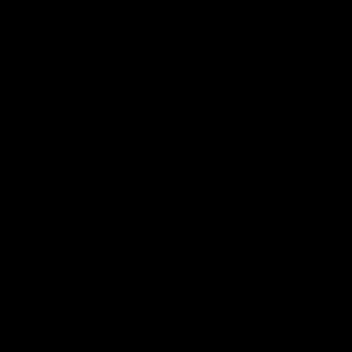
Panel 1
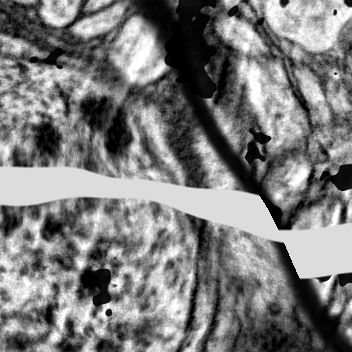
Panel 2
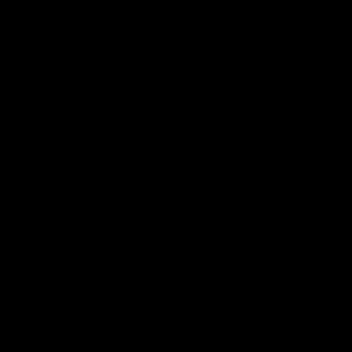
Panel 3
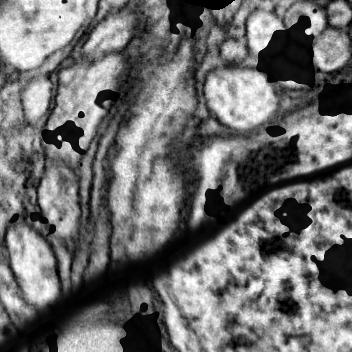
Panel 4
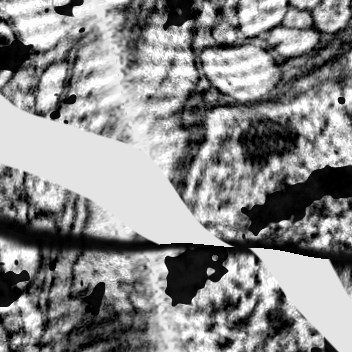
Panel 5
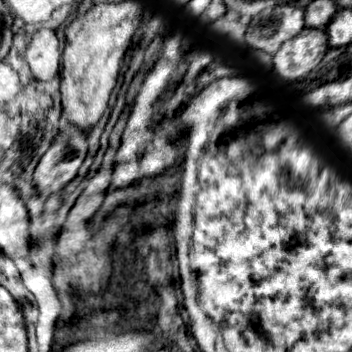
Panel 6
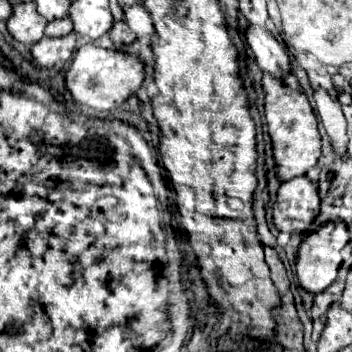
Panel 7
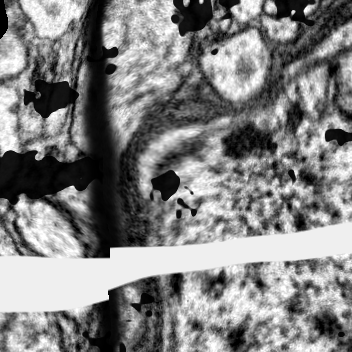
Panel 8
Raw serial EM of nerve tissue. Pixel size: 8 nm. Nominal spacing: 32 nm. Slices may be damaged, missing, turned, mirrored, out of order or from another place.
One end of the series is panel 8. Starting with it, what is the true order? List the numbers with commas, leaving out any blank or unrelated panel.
8, 7, 2, 5, 4, 6

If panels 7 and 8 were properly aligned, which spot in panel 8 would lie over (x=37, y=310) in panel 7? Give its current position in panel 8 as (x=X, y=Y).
(x=299, y=308)

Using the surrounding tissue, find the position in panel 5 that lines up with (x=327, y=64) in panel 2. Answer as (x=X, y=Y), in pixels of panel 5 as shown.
(x=30, y=66)

